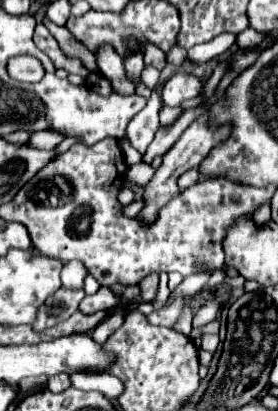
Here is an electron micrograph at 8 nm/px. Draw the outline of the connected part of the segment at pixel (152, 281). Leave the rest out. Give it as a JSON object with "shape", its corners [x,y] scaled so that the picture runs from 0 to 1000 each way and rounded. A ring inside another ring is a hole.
{"shape":[[[529,669],[507,689],[500,689],[500,698],[507,698],[507,727],[514,732],[550,732],[558,727],[558,718],[565,718],[565,698],[572,698],[572,674],[565,669]]]}

